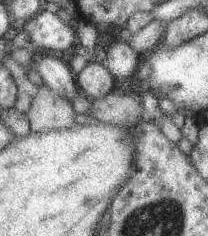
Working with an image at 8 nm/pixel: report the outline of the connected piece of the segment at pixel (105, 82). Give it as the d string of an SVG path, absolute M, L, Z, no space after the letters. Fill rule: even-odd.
M88 62L75 75L75 81L79 92L91 101L101 99L113 89L113 78L103 62Z

